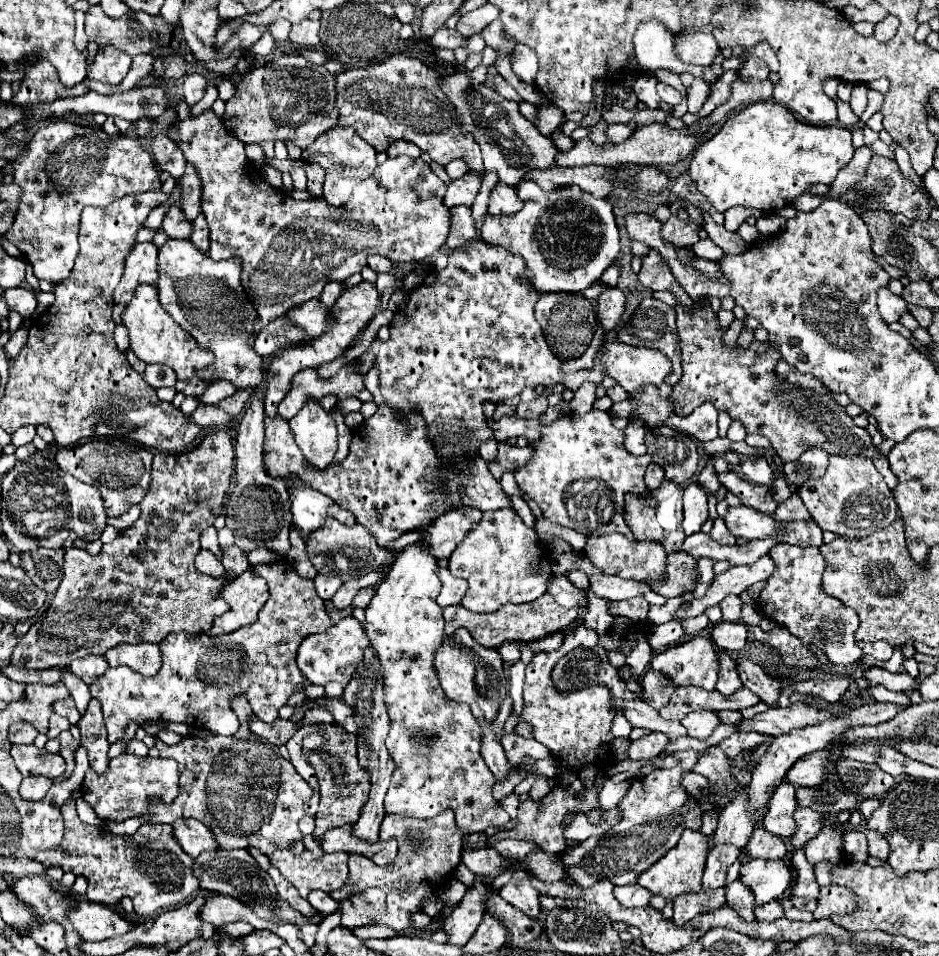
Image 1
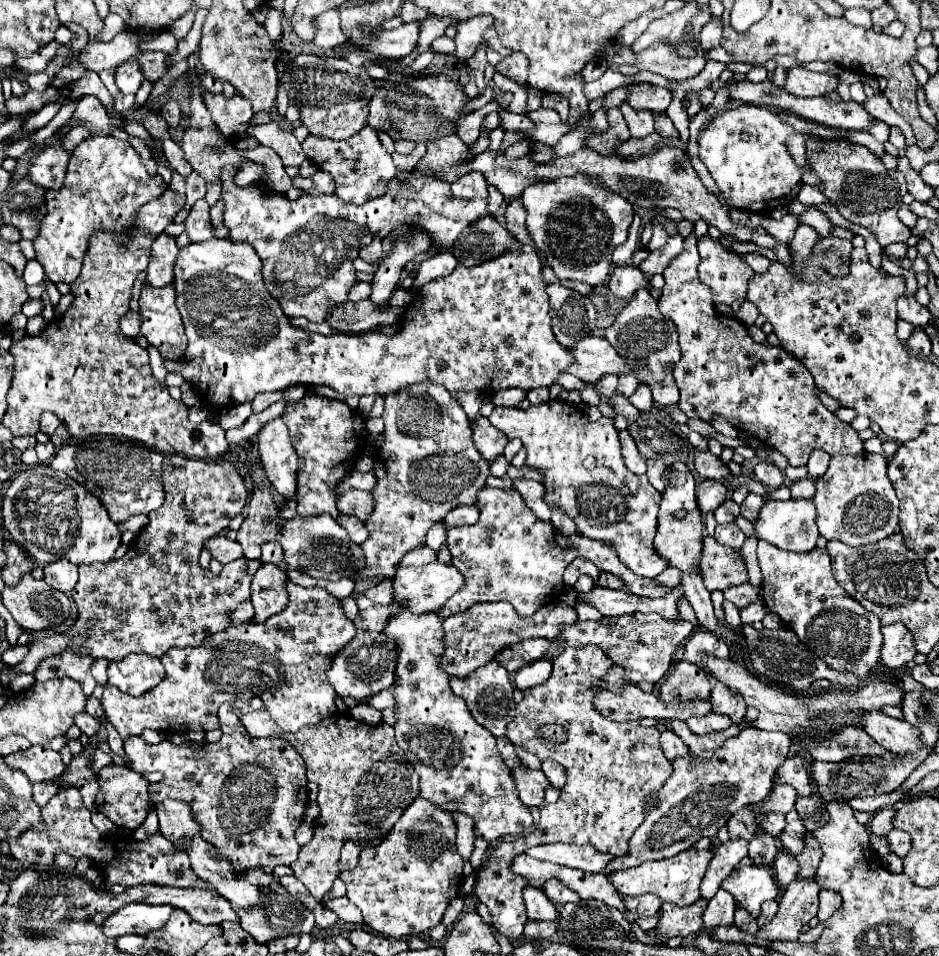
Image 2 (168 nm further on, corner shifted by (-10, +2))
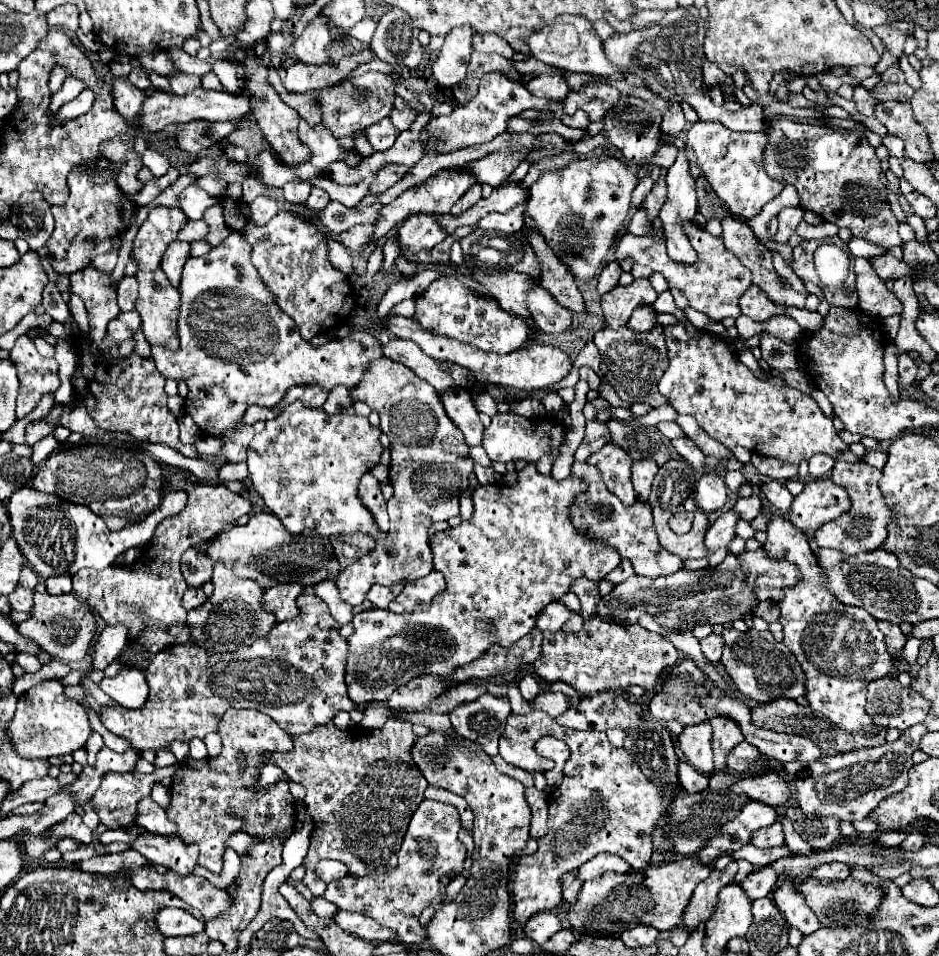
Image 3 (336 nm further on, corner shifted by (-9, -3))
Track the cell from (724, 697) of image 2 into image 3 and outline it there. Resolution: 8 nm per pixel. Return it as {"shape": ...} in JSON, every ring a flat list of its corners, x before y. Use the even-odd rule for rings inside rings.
{"shape":[[711,717,709,721,713,725,713,757,715,757,715,769,717,771,725,771,725,755,737,745,741,743,745,737,739,729,739,725,735,725,735,721,731,721,729,717]]}

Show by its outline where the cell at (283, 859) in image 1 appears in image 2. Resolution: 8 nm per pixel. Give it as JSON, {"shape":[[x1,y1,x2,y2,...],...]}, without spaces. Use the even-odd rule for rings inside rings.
{"shape":[[255,711,240,716,242,723,249,734,254,737,268,737,279,734,286,738,304,758,306,762,306,776,308,780,318,784,318,806,320,816,314,822,314,838,300,848,298,860,290,866,294,876,306,886,308,892,322,900,322,896,330,890,330,884,338,878,339,868,336,868,336,860,340,858,342,844,346,840,364,840,368,842,370,832,382,832,386,836,392,832,398,818,404,814,404,810,418,798,420,794,420,776,414,768,410,768,410,762,404,762,404,756,394,756,400,752,396,738,394,738,394,726,378,724,378,726,366,726,358,720,352,720,348,714,332,714,324,718,320,724,304,726,300,732,292,734,285,732,275,723,267,711]]}

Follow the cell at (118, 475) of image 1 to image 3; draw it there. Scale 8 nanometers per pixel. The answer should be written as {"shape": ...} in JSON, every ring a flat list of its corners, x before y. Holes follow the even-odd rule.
{"shape":[[81,443,71,445,71,451,59,451,47,457,35,479,33,487,39,491,53,491,63,499,87,505,93,513,101,515,111,531,119,531,139,519,149,509,157,509,161,503,161,475,163,469,145,451,131,453,115,447,115,443]]}

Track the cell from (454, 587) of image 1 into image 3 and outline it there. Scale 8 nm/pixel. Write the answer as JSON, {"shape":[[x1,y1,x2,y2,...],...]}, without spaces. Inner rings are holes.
{"shape":[[433,569,427,577,405,583,405,589,389,603,389,611,413,613,413,611,429,609,433,597,443,593,443,589,447,589,445,579,439,571]]}

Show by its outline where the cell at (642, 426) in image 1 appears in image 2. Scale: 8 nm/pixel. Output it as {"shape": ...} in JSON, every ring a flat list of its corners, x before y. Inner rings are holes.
{"shape":[[622,430,618,434,618,438,620,438,620,448,622,448,622,458,624,458,626,468,634,474,644,474,646,472,646,458,640,456,632,436,628,436,628,430]]}

